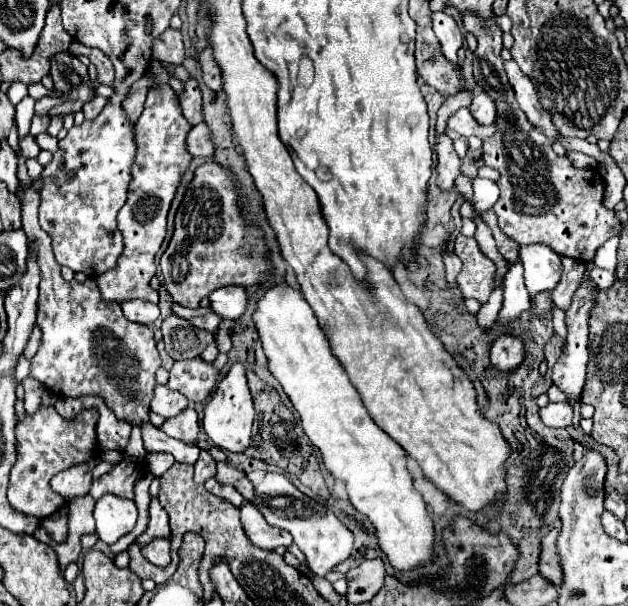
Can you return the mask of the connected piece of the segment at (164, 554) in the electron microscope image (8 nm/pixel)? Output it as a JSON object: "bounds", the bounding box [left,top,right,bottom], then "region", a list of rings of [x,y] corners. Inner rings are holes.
{"bounds":[143,539,171,567],"region":[[[155,539],[147,547],[143,547],[143,557],[151,561],[157,567],[167,567],[171,557],[169,557],[169,541],[167,539]]]}

